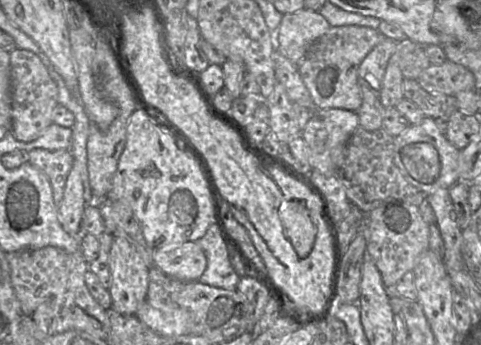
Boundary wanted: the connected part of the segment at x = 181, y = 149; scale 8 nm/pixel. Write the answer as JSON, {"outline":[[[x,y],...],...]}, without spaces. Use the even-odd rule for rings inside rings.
{"outline":[[[143,104],[139,105],[129,118],[126,144],[111,180],[110,190],[104,199],[125,202],[131,207],[141,225],[146,244],[153,250],[202,238],[214,223],[219,204],[202,156],[182,133],[163,125],[152,108]]]}

